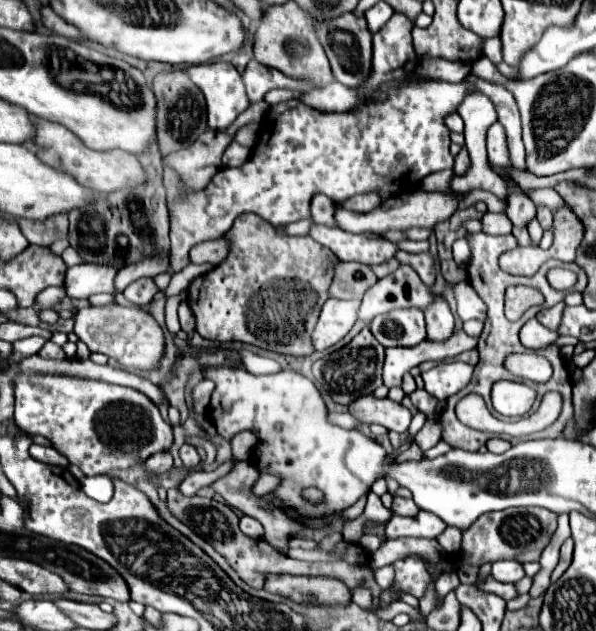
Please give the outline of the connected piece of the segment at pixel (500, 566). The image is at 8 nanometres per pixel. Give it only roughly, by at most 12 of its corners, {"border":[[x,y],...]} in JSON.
{"border":[[518,561],[492,563],[492,577],[516,583],[524,577]]}

